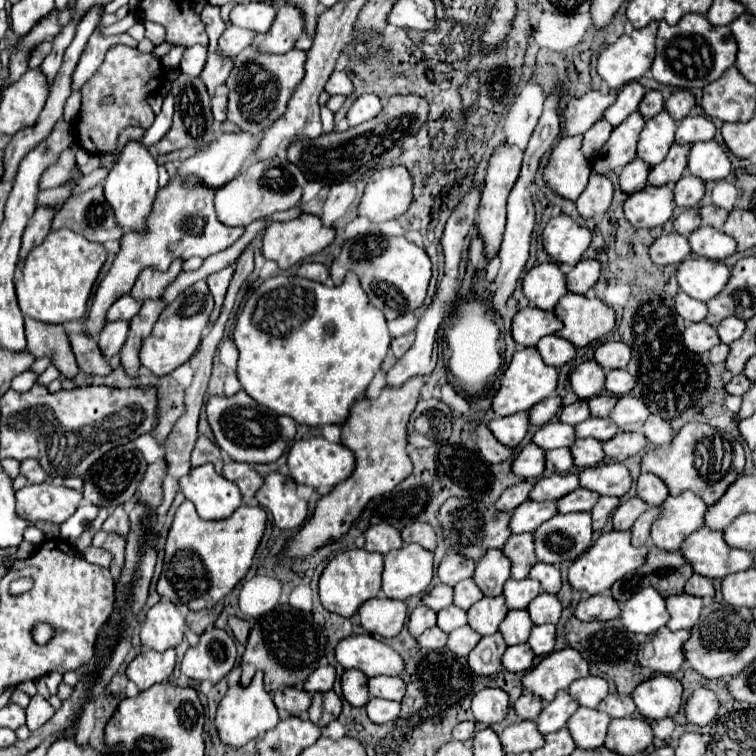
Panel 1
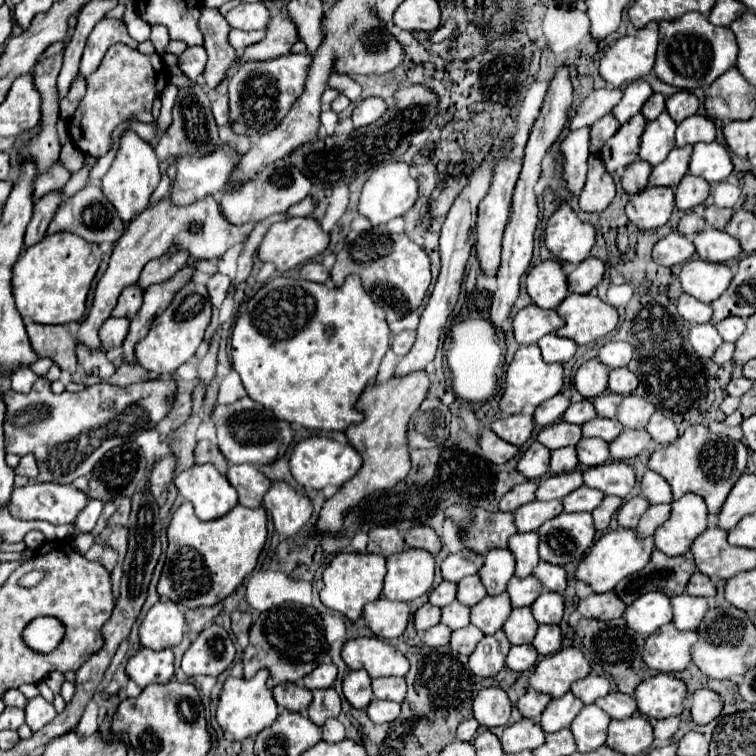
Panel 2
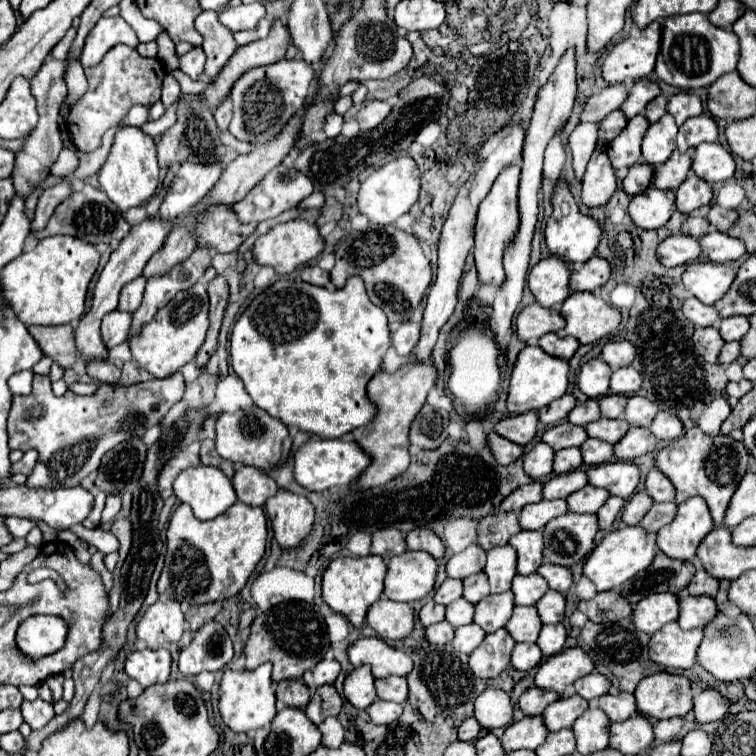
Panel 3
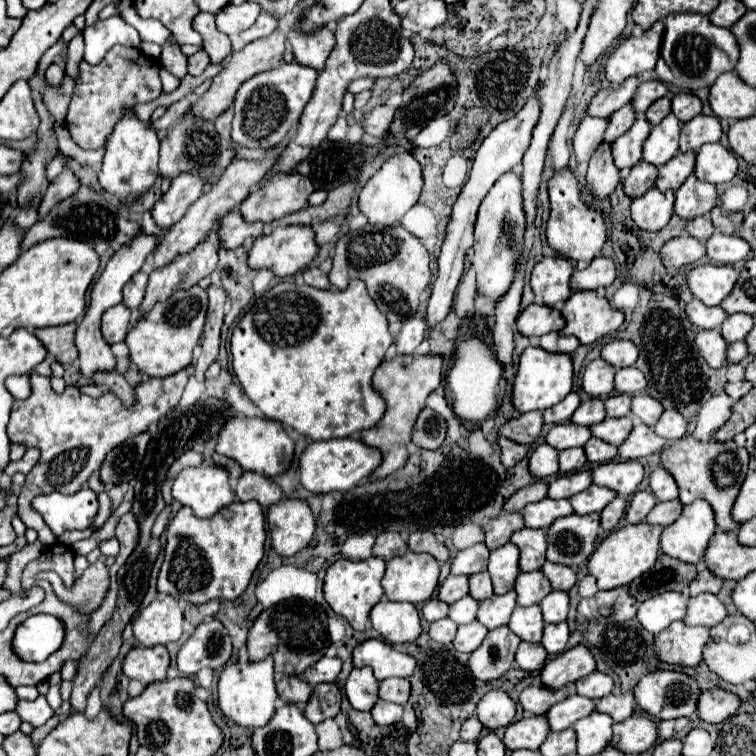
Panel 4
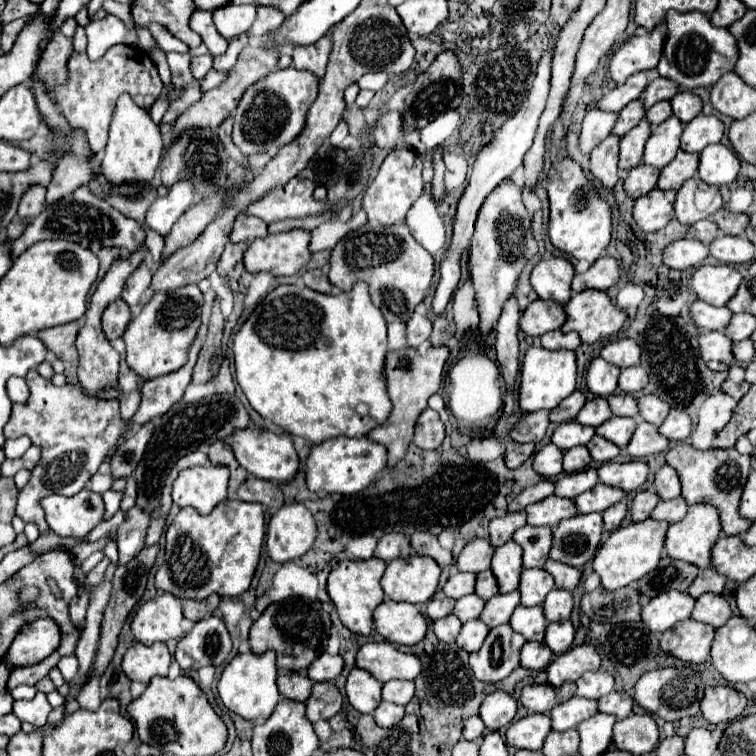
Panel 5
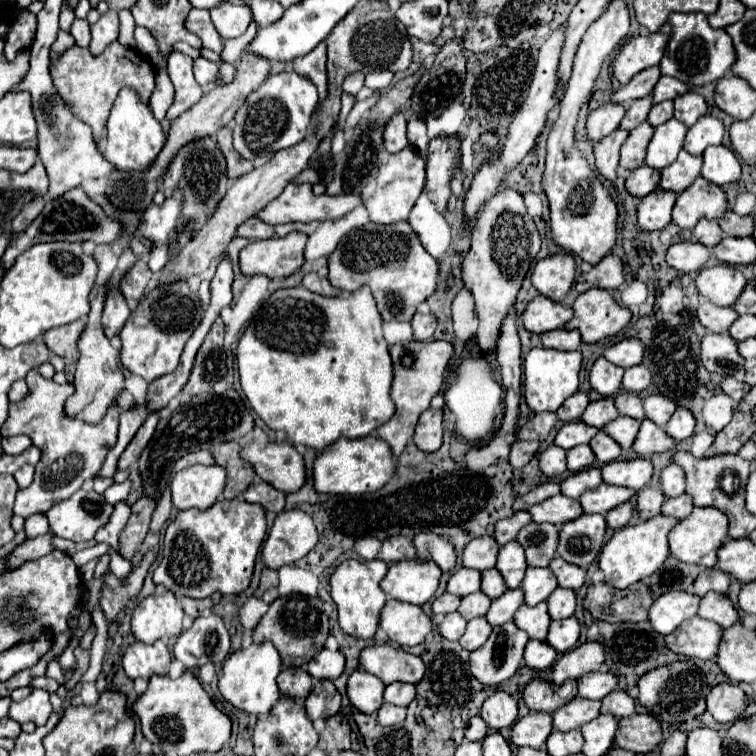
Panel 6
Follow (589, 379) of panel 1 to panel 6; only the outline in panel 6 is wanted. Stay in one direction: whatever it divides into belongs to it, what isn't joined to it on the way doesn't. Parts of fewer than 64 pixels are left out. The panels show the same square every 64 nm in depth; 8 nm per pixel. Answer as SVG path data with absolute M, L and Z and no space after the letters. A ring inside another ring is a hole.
M598 358L590 370L590 386L602 396L614 396L620 390L620 376L624 370L604 358Z

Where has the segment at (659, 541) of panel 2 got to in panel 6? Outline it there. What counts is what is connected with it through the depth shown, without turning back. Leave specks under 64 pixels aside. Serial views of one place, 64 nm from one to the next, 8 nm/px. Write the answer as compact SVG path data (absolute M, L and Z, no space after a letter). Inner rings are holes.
M694 508L688 518L680 520L670 530L670 534L668 534L670 554L682 562L688 562L688 564L698 564L704 568L716 566L716 552L728 536L728 524L726 522L728 522L726 516L716 508Z

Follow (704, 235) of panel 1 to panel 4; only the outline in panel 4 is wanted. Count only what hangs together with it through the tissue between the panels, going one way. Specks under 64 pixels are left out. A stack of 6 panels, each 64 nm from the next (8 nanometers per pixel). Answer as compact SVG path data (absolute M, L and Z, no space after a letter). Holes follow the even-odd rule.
M714 232L706 240L706 256L716 264L736 264L750 254L750 248L738 236L726 236Z

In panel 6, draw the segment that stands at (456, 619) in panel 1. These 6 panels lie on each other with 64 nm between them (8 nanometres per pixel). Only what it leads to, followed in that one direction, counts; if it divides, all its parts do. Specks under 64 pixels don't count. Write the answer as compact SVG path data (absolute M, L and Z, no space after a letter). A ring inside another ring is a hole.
M474 592L474 594L468 594L462 598L458 612L460 612L460 616L464 616L464 620L472 620L472 618L484 616L488 612L490 604L492 604L492 600L488 596L484 596L482 592Z

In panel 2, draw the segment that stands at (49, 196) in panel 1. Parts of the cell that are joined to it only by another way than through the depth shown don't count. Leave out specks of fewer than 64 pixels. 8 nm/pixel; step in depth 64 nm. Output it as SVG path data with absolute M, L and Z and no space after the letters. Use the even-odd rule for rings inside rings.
M82 168L82 170L74 172L74 174L72 174L72 178L66 182L66 186L64 186L64 188L60 188L60 192L62 192L62 198L68 198L68 196L72 196L76 190L80 190L82 186L86 186L88 172L90 172L90 168L88 168L88 170L86 170L86 168Z

